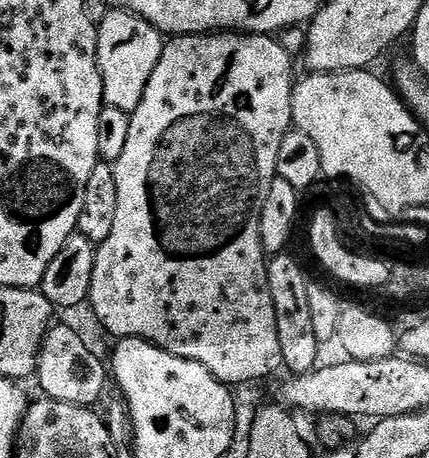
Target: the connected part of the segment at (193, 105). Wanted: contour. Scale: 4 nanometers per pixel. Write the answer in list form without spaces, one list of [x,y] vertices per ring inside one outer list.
[[[224,30],[214,34],[173,36],[164,43],[157,70],[153,70],[153,78],[149,78],[149,86],[145,86],[145,98],[141,98],[141,106],[130,113],[131,125],[129,138],[125,141],[125,151],[113,164],[117,178],[117,210],[113,218],[113,234],[109,234],[109,238],[105,238],[105,242],[95,250],[89,308],[95,311],[100,326],[109,335],[115,336],[114,338],[141,338],[169,354],[177,354],[177,358],[201,362],[201,366],[205,366],[209,374],[224,382],[263,380],[281,368],[283,355],[277,338],[277,314],[273,310],[273,298],[269,294],[269,260],[263,251],[259,219],[265,194],[269,194],[269,186],[277,179],[277,150],[281,146],[281,138],[285,138],[285,134],[293,128],[291,64],[292,56],[271,34],[244,34]]]

